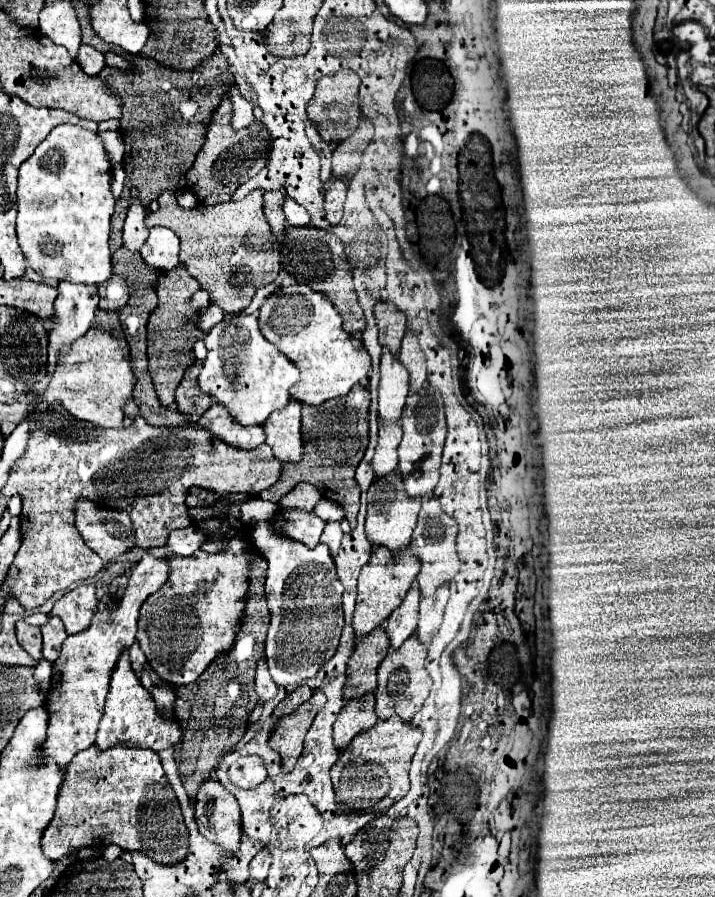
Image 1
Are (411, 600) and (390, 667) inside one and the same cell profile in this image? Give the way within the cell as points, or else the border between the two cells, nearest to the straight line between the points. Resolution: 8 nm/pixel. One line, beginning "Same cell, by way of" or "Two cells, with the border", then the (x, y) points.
Two cells, with the border (391, 650), (399, 649), (402, 646), (402, 643), (404, 643), (404, 641), (408, 639), (408, 637), (411, 637), (413, 634), (415, 634)

